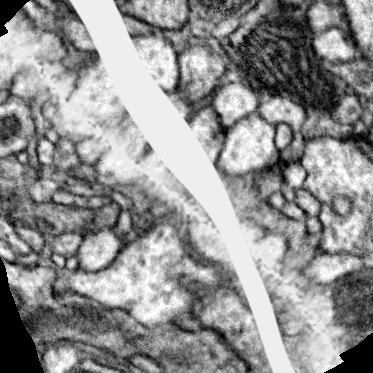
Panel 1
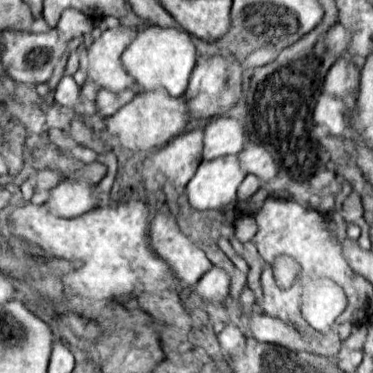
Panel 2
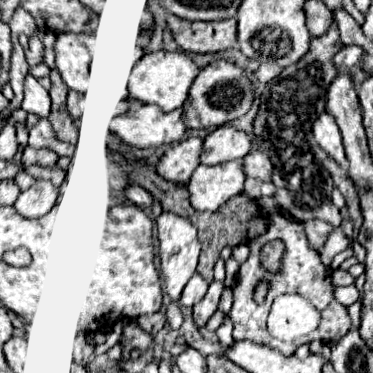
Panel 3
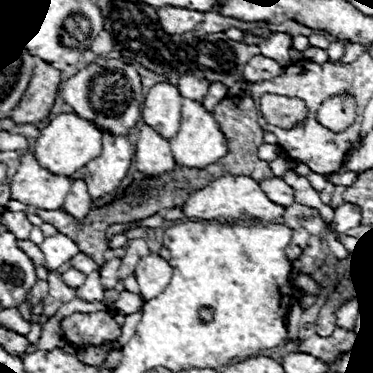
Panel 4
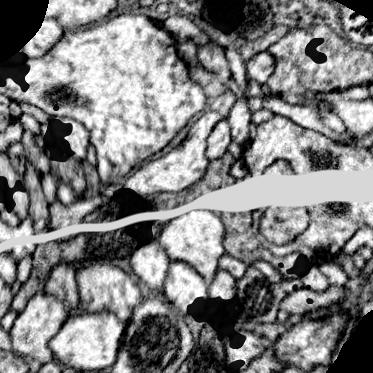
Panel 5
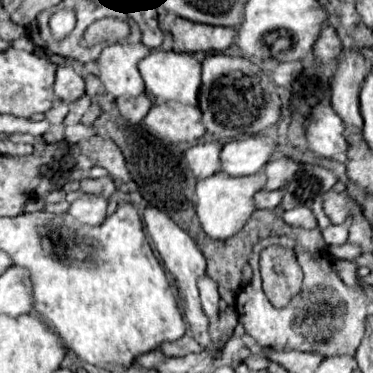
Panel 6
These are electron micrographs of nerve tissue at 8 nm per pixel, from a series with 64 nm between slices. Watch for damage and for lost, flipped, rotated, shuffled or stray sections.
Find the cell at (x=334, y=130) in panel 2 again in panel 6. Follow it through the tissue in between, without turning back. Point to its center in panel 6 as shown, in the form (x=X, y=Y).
(x=326, y=135)

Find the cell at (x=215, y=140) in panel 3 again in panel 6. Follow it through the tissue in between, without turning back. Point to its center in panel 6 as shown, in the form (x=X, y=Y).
(x=247, y=156)

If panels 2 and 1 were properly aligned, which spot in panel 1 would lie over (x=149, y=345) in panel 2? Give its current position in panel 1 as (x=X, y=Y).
(x=230, y=360)

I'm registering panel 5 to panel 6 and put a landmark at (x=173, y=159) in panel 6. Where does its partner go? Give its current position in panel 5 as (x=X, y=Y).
(x=124, y=253)

